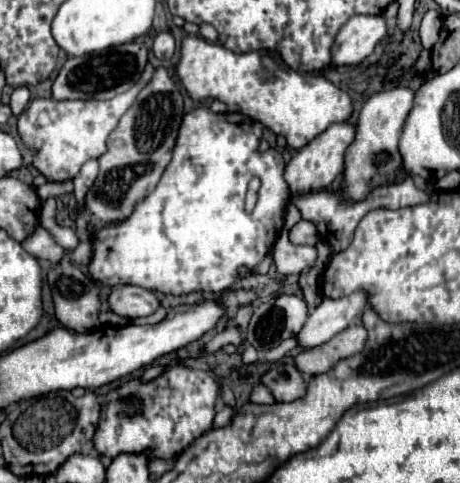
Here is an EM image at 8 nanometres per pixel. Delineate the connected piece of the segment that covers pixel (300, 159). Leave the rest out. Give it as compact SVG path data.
M343 122L343 124L333 124L329 126L323 134L319 134L315 140L311 140L305 148L301 148L291 162L287 164L285 170L285 180L289 182L291 192L297 190L317 190L317 186L331 186L335 180L343 174L345 170L345 152L355 140L355 124Z

